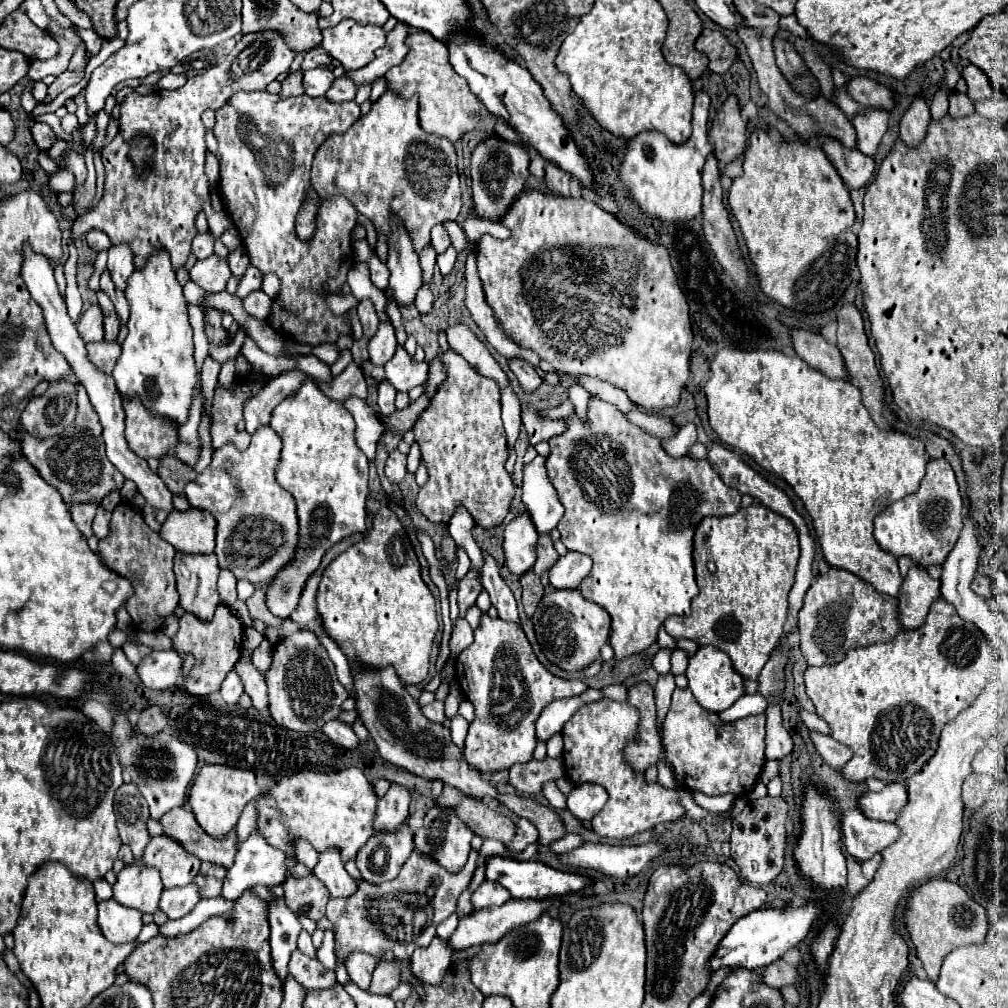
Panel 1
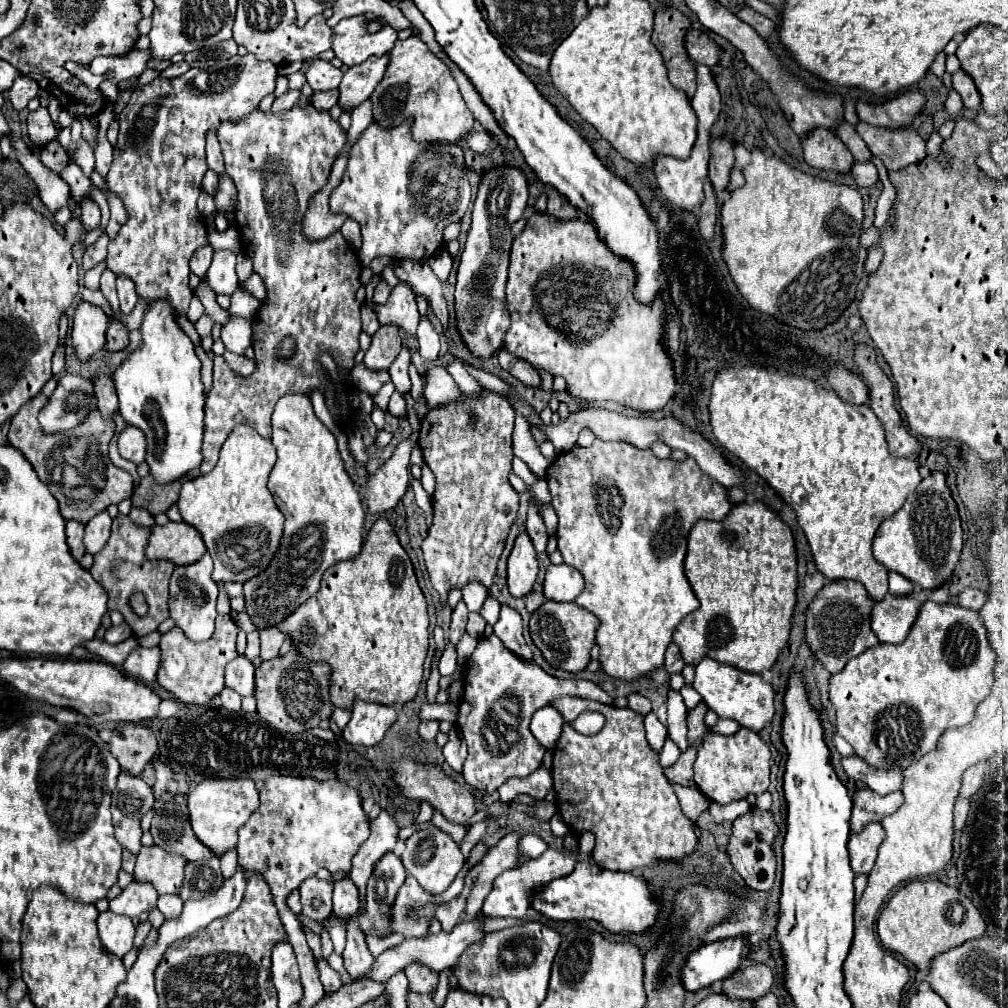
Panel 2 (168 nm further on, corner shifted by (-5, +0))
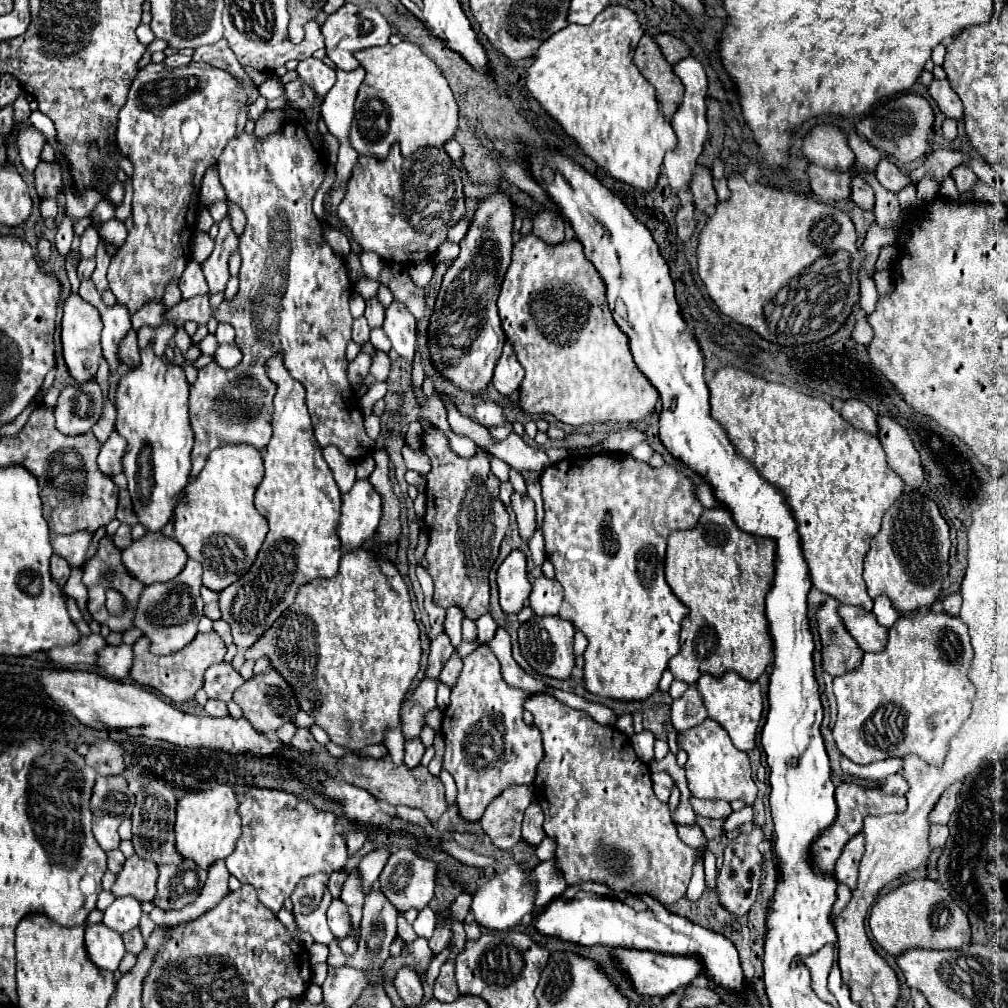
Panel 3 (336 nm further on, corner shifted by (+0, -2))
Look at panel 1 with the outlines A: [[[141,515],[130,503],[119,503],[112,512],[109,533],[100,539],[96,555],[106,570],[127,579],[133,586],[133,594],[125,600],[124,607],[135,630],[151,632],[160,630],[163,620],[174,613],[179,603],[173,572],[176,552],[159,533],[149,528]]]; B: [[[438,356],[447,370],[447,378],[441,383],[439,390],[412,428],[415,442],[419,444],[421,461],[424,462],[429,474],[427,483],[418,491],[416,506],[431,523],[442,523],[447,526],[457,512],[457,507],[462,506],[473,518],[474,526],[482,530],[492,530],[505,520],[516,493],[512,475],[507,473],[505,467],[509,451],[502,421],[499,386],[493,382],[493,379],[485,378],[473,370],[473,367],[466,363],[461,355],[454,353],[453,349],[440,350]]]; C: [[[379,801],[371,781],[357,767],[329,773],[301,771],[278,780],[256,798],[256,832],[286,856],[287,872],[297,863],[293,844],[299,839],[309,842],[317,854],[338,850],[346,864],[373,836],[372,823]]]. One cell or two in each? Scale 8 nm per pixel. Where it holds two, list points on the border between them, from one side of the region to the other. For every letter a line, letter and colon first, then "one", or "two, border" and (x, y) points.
A: one
B: one
C: one

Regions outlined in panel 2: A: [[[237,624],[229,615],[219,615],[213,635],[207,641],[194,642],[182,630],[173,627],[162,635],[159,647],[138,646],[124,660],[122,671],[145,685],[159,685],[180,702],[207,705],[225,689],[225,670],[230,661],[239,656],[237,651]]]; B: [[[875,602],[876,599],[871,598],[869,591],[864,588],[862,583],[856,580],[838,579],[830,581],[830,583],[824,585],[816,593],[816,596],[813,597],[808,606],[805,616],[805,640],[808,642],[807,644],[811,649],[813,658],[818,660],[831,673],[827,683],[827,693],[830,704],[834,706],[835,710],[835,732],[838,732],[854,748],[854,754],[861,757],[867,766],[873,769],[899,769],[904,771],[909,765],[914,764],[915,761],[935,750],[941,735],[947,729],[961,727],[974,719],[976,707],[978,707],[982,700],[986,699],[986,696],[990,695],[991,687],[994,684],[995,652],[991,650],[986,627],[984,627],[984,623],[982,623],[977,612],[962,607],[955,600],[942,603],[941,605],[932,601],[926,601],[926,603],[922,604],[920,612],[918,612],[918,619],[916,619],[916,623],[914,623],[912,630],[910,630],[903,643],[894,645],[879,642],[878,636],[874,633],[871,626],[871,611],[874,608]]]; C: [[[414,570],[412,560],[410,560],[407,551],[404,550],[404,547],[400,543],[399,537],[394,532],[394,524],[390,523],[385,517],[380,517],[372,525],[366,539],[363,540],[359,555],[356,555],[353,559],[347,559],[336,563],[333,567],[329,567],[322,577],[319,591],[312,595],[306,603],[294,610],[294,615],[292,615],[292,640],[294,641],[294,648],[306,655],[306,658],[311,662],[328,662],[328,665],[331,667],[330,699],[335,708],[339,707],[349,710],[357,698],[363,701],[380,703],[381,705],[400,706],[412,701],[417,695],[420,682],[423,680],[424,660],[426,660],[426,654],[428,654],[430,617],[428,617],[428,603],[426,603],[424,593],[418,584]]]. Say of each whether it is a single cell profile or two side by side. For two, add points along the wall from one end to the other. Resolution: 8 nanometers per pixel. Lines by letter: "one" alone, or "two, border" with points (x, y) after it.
A: two, border (159, 647), (161, 663), (157, 670), (156, 684)
B: two, border (879, 642), (877, 645), (866, 648), (854, 656), (840, 670), (831, 674)
C: one

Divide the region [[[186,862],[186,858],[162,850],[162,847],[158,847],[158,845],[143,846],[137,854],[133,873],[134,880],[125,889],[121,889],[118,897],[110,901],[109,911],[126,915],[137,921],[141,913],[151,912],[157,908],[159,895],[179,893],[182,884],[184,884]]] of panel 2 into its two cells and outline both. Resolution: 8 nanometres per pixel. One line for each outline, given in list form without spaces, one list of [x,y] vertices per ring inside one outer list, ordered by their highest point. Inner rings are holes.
[[[153,844],[137,854],[134,880],[151,883],[159,895],[177,894],[182,889],[187,859]]]
[[[133,880],[121,893],[109,903],[109,911],[126,915],[137,921],[139,915],[157,908],[159,894],[151,883]]]

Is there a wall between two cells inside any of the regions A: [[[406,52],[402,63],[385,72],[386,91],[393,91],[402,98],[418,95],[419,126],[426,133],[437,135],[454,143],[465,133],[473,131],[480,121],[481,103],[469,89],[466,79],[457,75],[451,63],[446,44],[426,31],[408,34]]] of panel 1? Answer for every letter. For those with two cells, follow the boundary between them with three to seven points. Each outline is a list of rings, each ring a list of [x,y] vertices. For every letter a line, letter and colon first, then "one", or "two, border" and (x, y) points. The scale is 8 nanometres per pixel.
A: one

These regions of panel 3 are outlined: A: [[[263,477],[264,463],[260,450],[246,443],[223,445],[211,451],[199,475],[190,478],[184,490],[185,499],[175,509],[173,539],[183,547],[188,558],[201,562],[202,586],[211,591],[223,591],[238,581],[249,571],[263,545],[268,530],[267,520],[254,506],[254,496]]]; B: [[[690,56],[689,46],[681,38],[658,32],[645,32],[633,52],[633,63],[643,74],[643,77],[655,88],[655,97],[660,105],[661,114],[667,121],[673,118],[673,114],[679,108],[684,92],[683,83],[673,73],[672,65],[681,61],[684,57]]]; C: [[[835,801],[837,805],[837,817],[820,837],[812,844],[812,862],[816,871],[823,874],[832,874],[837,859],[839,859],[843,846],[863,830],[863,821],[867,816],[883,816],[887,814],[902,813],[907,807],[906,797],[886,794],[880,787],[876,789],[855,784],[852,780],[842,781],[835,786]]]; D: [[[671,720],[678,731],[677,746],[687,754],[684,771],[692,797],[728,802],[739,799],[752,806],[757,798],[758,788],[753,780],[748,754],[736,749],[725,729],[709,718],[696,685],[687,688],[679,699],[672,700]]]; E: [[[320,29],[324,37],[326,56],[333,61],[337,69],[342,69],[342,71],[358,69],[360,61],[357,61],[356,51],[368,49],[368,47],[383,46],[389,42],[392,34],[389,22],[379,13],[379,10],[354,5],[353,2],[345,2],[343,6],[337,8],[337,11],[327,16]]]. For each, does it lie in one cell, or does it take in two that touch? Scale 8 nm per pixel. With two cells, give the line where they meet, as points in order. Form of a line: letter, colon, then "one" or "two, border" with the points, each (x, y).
A: one
B: two, border (653, 33), (652, 38), (660, 53), (671, 65)
C: one
D: two, border (708, 718), (693, 727), (678, 732)
E: one

